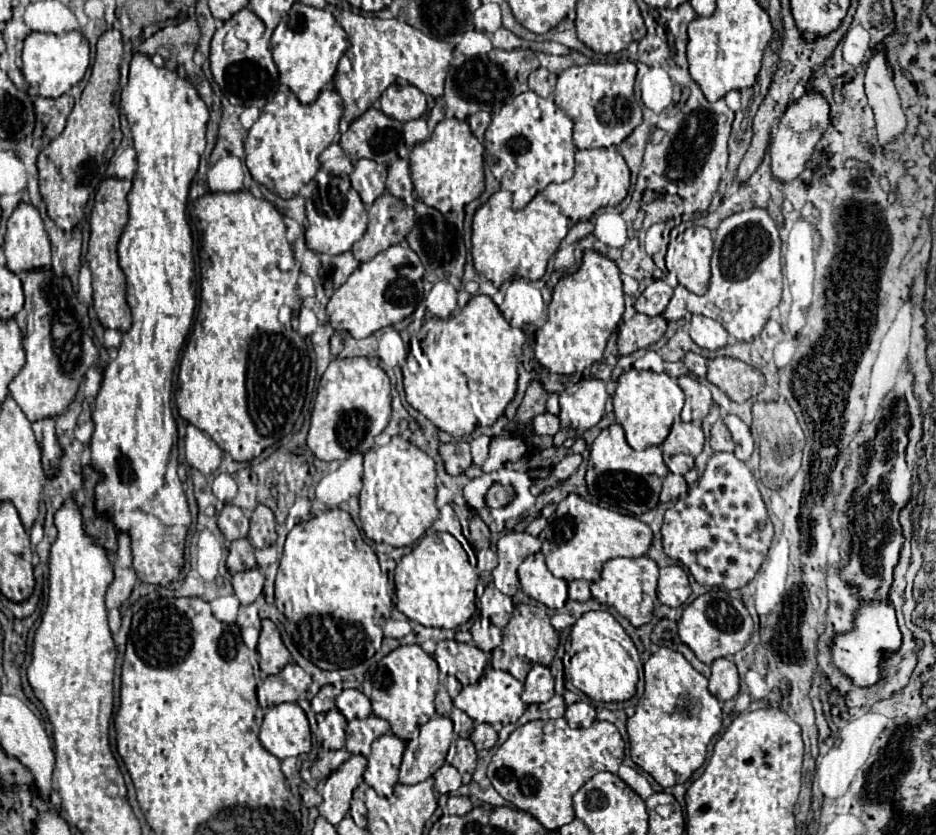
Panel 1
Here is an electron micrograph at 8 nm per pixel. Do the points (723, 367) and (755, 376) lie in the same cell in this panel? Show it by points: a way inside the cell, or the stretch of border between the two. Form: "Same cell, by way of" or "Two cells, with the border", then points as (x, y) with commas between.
Same cell, by way of (739, 371)

